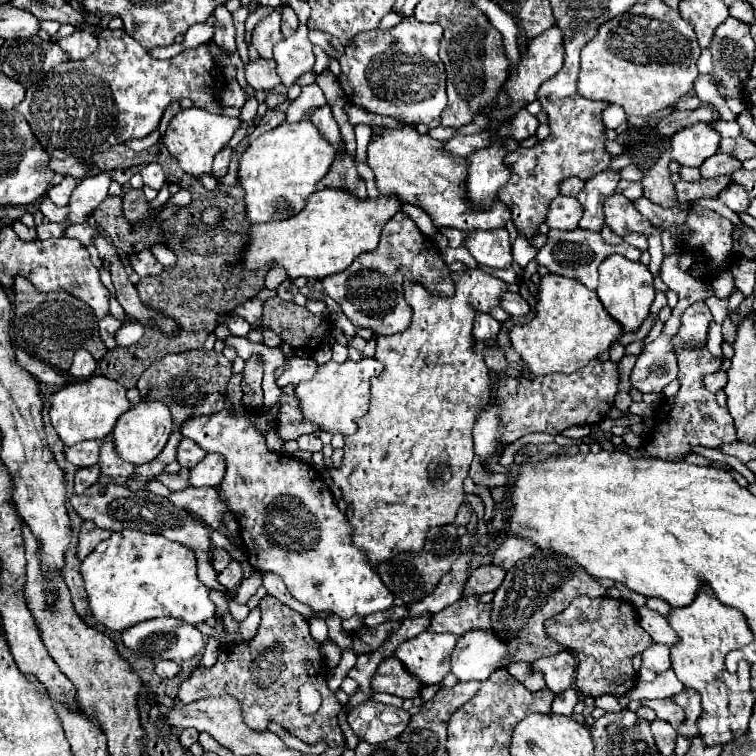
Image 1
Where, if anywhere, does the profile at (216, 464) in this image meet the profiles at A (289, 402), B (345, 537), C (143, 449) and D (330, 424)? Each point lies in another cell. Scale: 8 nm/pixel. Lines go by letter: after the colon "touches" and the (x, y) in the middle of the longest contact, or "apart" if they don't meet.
A: apart
B: touches (224, 463)
C: apart
D: apart

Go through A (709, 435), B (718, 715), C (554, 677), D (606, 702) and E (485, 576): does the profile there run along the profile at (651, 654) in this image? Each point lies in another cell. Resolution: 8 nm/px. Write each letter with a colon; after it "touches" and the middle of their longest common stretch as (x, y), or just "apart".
A: apart
B: touches (669, 658)
C: apart
D: apart
E: apart

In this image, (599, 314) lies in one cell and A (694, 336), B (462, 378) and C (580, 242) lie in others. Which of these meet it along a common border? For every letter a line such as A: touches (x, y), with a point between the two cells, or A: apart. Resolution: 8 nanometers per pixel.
A: apart
B: apart
C: touches (573, 277)

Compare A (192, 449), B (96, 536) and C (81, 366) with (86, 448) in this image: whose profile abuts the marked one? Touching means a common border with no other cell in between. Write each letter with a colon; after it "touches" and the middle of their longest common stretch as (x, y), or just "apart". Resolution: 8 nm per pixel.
A: apart
B: apart
C: apart

